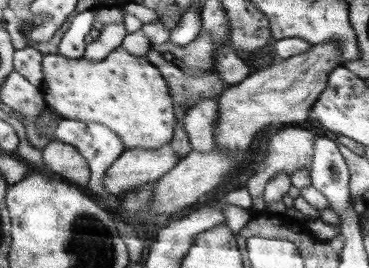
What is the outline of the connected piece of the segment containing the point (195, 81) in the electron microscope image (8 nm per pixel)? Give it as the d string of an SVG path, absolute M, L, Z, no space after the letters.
M150 50L146 60L154 64L163 78L167 81L167 88L174 106L183 105L193 108L198 102L205 99L217 98L227 86L224 86L220 73L216 71L203 76L191 76L179 70L173 62L167 62L162 55Z

